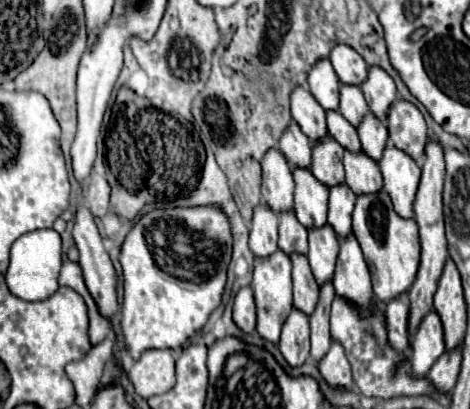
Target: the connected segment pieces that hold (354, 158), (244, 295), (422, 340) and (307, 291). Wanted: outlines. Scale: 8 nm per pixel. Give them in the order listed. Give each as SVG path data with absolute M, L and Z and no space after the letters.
M344 151L344 171L346 171L346 185L358 197L378 193L382 189L380 167L366 153L350 155L348 151Z
M244 287L238 291L238 295L234 299L232 319L240 327L242 333L254 333L256 331L256 307L254 307L254 297L252 297L250 287Z
M430 311L420 327L418 333L412 341L412 377L420 379L426 375L426 371L430 371L430 367L438 361L438 357L444 353L444 333L442 333L442 323L438 319L436 311Z
M292 255L292 279L294 279L294 307L310 317L318 305L320 287L310 271L306 257Z

